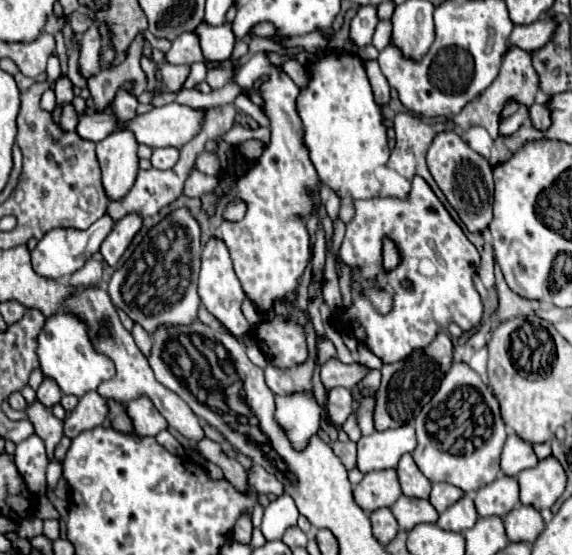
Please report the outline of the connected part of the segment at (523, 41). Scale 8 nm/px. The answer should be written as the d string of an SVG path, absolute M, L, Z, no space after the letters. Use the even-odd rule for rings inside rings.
M538 20L528 26L514 26L510 34L510 46L534 52L550 40L550 34L554 34L554 20Z

